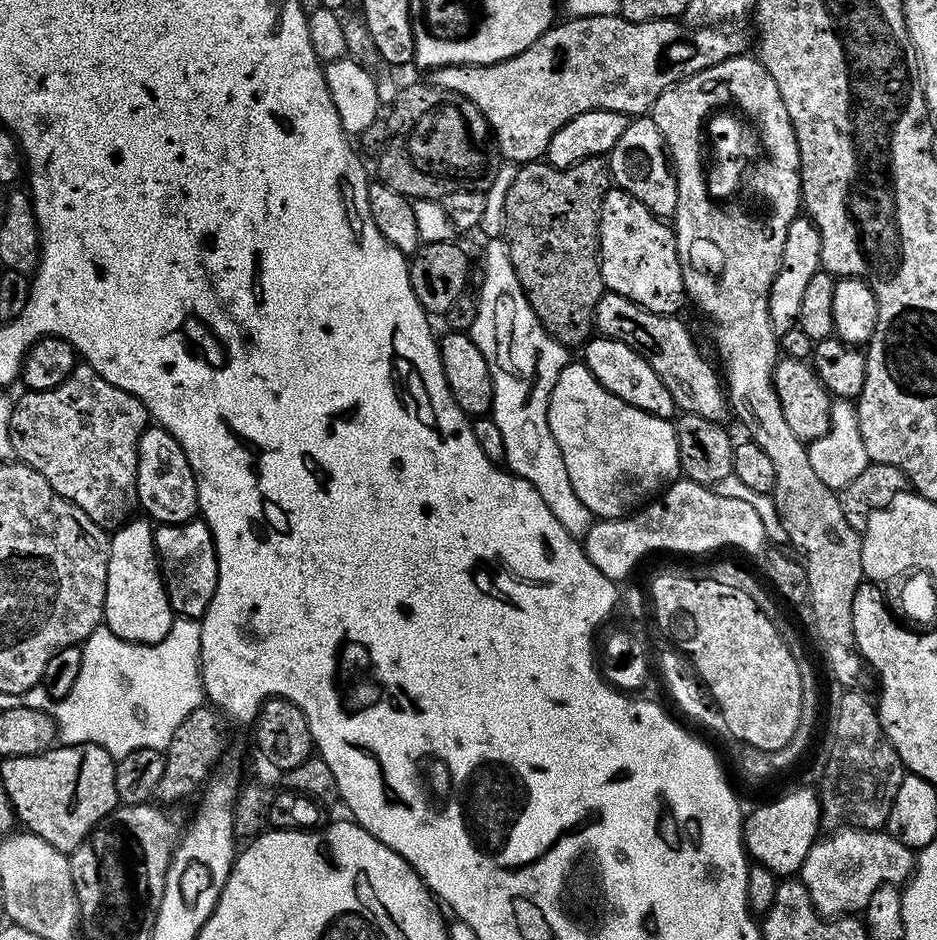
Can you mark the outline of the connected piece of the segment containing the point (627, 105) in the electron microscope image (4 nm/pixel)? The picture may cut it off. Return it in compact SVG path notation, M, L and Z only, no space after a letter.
M622 15L574 16L553 23L526 50L493 64L451 64L434 68L431 83L454 94L462 94L486 118L492 130L495 147L505 161L517 166L539 161L547 153L550 138L570 118L590 110L614 110L629 118L647 113L652 103L678 81L690 78L718 62L726 62L749 51L748 36L736 26L690 28L679 19L630 22Z

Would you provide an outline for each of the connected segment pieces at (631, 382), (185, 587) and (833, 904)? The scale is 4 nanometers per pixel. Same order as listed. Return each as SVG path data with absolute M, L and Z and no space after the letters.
M597 335L583 345L583 352L583 364L610 394L660 419L671 421L677 415L678 409L670 390L666 390L666 382L662 382L662 378L658 378L658 374L650 370L650 362L646 362L646 358L630 350L630 346L617 340L610 340L607 336Z
M193 518L181 524L162 524L154 531L156 559L160 561L160 576L164 580L164 589L173 613L185 620L203 620L214 590L218 586L218 558L210 526L202 518Z
M845 826L828 834L828 837L817 839L810 846L810 854L802 862L798 879L806 886L810 894L810 902L825 918L835 918L845 914L856 914L864 909L866 902L870 902L870 894L878 890L883 884L903 885L914 871L914 852L902 842L889 836L884 830L865 830Z

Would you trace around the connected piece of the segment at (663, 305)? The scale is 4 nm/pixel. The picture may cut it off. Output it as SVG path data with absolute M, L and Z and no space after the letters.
M615 186L609 187L600 211L600 273L607 291L616 292L622 298L654 314L676 316L679 308L686 304L686 293L682 270L678 262L676 234L669 225L667 228L664 224L667 223L650 210L646 210L646 206L638 202L638 198Z

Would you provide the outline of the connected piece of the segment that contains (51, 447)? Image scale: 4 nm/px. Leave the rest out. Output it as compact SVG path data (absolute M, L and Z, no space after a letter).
M83 362L77 363L76 369L72 371L66 378L66 382L62 382L58 386L54 386L45 392L25 391L24 397L18 399L12 406L12 417L8 423L10 430L10 442L12 443L12 451L17 461L23 462L31 466L34 470L38 470L38 474L42 474L42 478L46 478L46 482L55 490L62 498L66 498L74 506L78 506L78 510L82 510L82 514L86 514L86 518L90 518L90 522L94 522L98 527L105 530L115 530L121 528L122 525L133 519L134 513L137 511L138 501L136 499L136 475L138 474L138 442L142 438L145 428L149 427L150 417L148 411L144 409L143 402L134 394L130 394L126 390L122 390L118 386L114 386L110 382L106 382L106 378L102 378L88 364Z

